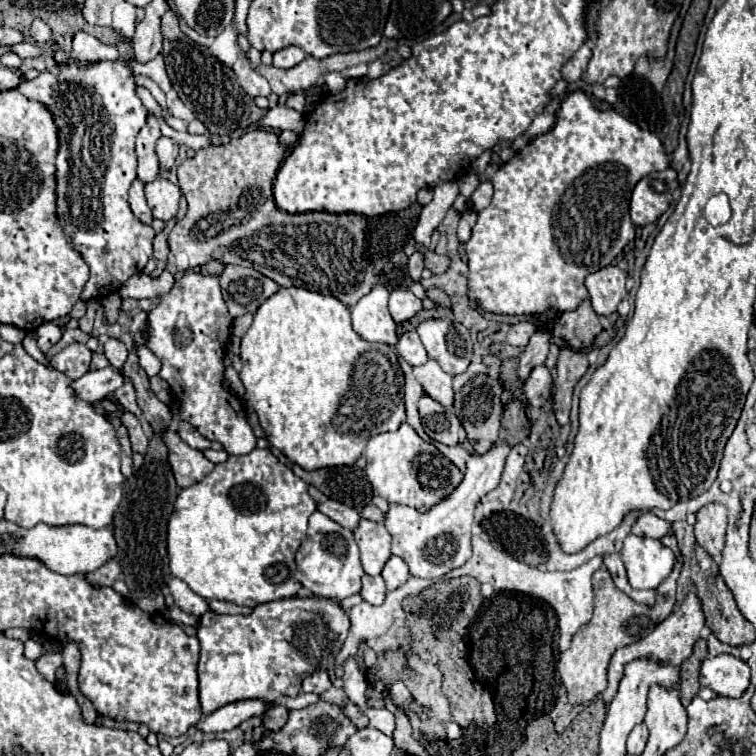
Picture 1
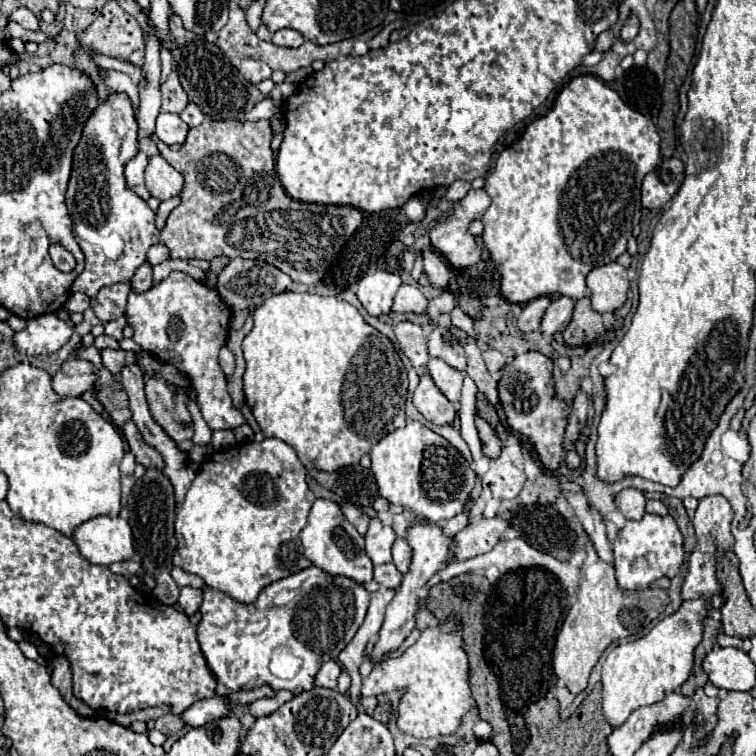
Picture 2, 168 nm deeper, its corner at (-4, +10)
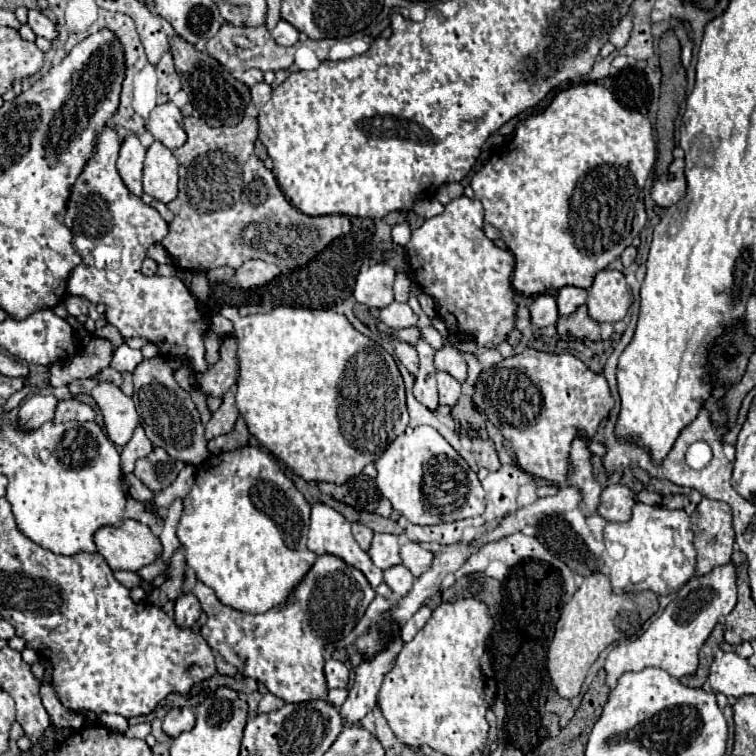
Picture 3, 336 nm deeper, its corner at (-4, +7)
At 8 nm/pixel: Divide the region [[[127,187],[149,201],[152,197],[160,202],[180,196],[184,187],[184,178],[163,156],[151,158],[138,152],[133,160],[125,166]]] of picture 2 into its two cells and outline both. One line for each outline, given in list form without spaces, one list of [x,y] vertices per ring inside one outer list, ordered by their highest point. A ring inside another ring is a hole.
[[[140,151],[133,160],[127,163],[124,170],[127,187],[133,189],[133,192],[145,201],[149,201],[152,198],[151,193],[146,188],[144,179],[145,167],[147,167],[149,160],[150,158]]]
[[[163,156],[150,158],[145,167],[144,179],[151,197],[160,202],[180,196],[184,187],[184,178]]]

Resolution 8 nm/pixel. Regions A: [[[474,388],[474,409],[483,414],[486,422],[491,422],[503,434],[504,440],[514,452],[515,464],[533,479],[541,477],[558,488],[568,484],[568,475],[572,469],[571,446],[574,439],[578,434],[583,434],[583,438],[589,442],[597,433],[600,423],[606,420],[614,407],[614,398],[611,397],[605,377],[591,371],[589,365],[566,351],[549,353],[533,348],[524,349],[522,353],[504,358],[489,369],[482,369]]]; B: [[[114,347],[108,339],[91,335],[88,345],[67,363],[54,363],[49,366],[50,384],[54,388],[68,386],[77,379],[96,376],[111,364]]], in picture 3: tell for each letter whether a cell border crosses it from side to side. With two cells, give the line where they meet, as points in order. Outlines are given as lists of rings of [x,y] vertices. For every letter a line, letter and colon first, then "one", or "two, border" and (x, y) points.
A: one
B: one

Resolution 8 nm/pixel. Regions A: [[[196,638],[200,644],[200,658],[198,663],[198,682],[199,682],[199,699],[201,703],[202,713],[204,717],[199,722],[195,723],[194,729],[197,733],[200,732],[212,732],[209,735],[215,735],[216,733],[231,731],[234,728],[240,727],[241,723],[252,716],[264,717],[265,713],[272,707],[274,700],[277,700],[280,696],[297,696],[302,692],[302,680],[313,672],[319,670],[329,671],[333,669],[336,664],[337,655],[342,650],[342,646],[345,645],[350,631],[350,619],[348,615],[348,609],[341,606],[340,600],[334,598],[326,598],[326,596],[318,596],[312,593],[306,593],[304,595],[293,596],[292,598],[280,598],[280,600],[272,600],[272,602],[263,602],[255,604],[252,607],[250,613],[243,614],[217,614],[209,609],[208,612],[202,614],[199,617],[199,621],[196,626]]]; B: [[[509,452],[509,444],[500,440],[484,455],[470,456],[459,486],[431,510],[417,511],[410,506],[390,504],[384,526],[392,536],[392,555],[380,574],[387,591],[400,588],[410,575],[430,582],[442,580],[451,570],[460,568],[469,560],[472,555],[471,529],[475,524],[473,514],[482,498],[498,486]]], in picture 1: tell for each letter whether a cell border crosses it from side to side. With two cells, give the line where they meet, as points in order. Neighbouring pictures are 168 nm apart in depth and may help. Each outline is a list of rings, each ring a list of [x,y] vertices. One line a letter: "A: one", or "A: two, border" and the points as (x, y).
A: two, border (272, 702), (257, 697), (238, 699), (225, 703), (204, 716)
B: two, border (392, 555), (398, 555), (403, 560), (410, 574)

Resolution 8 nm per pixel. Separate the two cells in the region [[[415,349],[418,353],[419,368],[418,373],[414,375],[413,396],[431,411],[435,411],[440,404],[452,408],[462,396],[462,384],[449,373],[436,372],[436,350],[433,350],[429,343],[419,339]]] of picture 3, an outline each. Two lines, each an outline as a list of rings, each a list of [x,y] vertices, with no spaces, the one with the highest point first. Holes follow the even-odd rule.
[[[419,339],[415,349],[418,353],[419,368],[415,374],[415,382],[412,387],[413,396],[419,403],[425,405],[427,409],[435,411],[440,405],[438,403],[438,387],[436,383],[436,370],[434,367],[434,357],[436,350]]]
[[[443,371],[436,372],[436,383],[438,387],[438,403],[441,405],[455,406],[462,396],[461,383]]]

